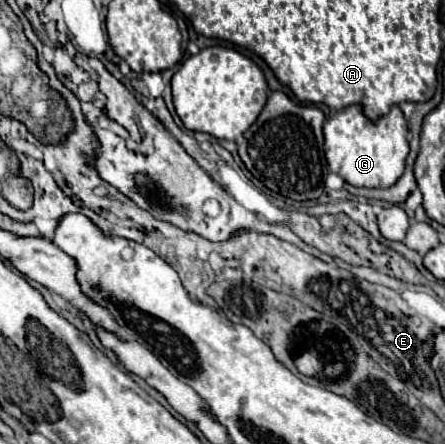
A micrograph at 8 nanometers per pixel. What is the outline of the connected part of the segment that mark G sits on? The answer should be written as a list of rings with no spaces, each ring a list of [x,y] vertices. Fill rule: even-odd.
[[[360,104],[346,106],[340,112],[334,112],[324,124],[324,154],[328,168],[342,176],[352,186],[366,188],[388,188],[404,172],[404,162],[408,156],[408,122],[398,106],[392,106],[388,114],[380,116],[376,122],[364,116]],[[378,138],[394,138],[380,142]]]

